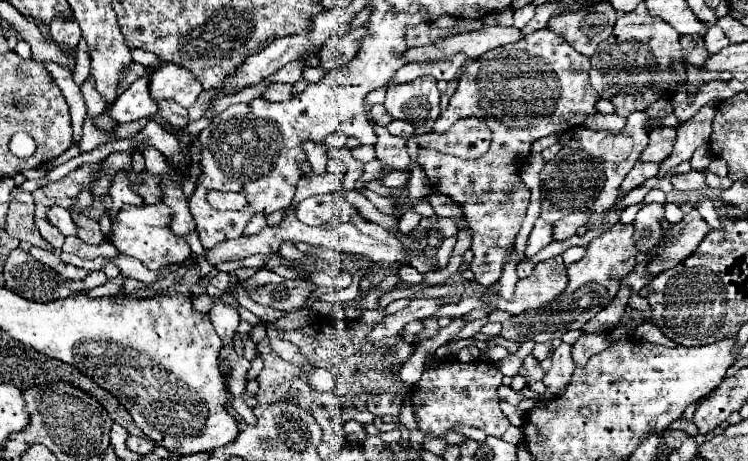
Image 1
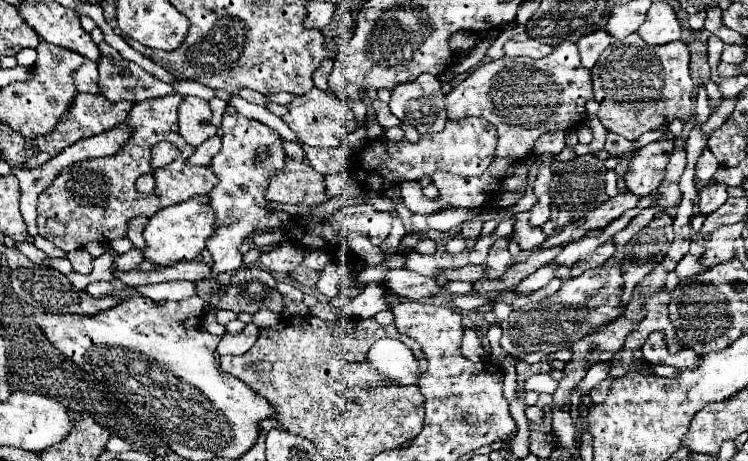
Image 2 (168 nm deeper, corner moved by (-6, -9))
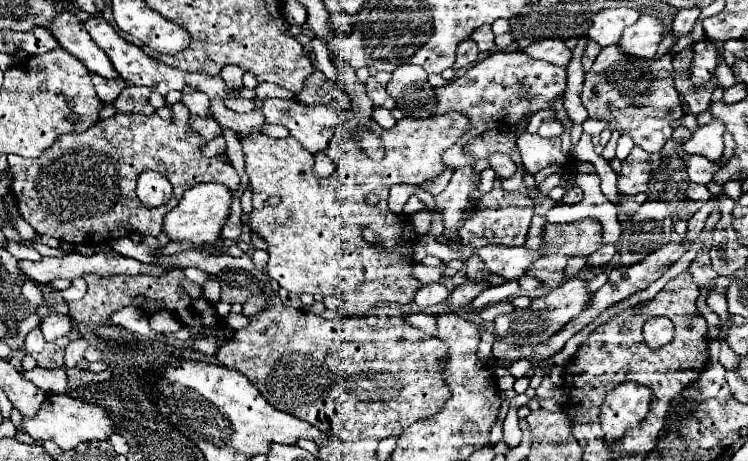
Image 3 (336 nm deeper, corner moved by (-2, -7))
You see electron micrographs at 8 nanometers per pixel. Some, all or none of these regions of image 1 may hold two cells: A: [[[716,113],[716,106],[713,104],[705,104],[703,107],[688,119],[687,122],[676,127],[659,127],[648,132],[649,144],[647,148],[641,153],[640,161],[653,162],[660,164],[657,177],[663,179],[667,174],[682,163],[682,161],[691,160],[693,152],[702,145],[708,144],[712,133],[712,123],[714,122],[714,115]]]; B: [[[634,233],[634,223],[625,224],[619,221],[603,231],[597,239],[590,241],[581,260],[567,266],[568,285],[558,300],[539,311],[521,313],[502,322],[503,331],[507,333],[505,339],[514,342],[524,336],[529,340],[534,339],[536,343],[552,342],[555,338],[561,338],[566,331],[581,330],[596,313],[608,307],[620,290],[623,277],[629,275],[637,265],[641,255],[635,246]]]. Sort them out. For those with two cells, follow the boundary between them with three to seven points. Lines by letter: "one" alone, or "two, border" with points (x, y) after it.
A: two, border (677, 128), (672, 150), (659, 163)
B: one

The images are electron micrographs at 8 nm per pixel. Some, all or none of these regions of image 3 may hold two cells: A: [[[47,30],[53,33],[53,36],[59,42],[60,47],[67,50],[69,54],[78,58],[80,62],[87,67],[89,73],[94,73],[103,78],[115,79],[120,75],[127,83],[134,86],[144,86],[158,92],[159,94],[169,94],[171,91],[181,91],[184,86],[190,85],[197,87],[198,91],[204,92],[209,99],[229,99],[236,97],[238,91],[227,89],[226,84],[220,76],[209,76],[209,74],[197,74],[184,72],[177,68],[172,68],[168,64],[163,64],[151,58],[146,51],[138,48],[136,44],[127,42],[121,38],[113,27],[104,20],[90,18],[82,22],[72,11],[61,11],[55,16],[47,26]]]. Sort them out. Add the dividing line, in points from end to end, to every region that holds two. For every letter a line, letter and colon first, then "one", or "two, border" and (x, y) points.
A: two, border (84, 22), (84, 28), (110, 60), (118, 74)

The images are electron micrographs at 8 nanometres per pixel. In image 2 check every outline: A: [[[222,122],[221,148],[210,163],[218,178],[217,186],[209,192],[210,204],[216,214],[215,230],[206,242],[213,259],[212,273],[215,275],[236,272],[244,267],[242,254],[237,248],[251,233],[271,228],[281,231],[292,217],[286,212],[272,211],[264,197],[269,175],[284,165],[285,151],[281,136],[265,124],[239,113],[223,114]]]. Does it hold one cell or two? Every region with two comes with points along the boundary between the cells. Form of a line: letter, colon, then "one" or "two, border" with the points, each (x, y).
A: one

